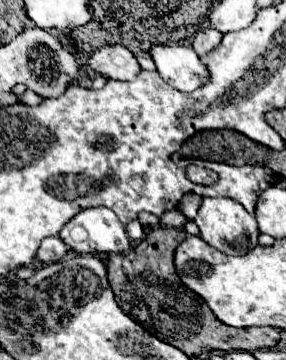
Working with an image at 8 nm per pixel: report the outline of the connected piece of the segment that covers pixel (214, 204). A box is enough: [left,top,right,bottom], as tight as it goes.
[195,197,259,255]

